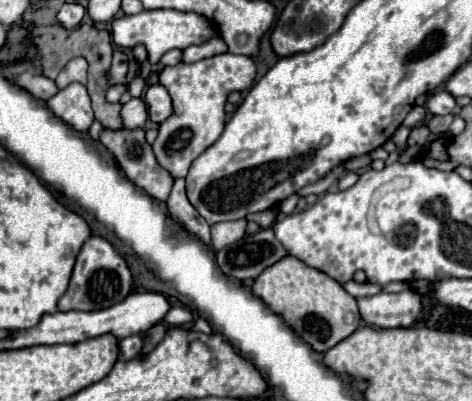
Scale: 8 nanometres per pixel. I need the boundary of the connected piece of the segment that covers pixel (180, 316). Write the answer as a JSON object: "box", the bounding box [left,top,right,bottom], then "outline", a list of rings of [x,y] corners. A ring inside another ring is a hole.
{"box":[163,306,193,326],"outline":[[[173,306],[163,319],[163,322],[165,325],[182,326],[193,320],[193,314],[188,308],[183,306]]]}

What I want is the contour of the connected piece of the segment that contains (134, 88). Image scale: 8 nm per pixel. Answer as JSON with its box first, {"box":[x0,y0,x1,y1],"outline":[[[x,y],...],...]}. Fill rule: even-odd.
{"box":[128,62,145,98],"outline":[[[137,62],[138,70],[136,72],[136,75],[132,81],[132,83],[128,87],[128,91],[132,98],[139,98],[142,96],[143,91],[145,89],[145,81],[141,77],[141,63]]]}

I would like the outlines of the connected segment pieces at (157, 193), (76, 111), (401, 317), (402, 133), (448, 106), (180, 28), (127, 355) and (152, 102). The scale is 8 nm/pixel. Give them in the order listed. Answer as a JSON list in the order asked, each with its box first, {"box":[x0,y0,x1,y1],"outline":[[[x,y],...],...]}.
[{"box":[100,129,174,201],"outline":[[[104,129],[102,135],[100,135],[100,141],[114,153],[114,157],[120,163],[120,167],[132,179],[132,183],[136,183],[140,189],[144,189],[150,197],[154,197],[158,201],[166,201],[168,199],[168,195],[172,191],[174,177],[164,167],[160,167],[160,163],[156,161],[154,153],[152,153],[152,147],[144,139],[144,129],[136,129],[136,131],[130,131],[130,129],[108,131],[108,129]]]},{"box":[48,83,94,131],"outline":[[[72,83],[66,89],[62,89],[48,101],[48,107],[56,117],[64,119],[64,123],[74,127],[76,131],[88,131],[94,123],[92,101],[86,85],[82,83]]]},{"box":[358,291,422,329],"outline":[[[412,291],[358,297],[358,307],[364,323],[380,329],[412,327],[422,317],[422,297]]]},{"box":[392,125,410,155],"outline":[[[401,125],[392,136],[392,140],[396,144],[397,151],[401,155],[406,147],[406,142],[410,129]]]},{"box":[426,91,456,115],"outline":[[[438,91],[430,95],[426,101],[426,111],[430,115],[446,115],[446,113],[452,113],[454,107],[456,107],[456,99],[448,95],[448,91]]]},{"box":[110,9,216,65],"outline":[[[158,9],[158,11],[142,11],[136,15],[124,15],[120,19],[114,19],[110,33],[112,33],[112,43],[122,51],[128,51],[136,45],[144,45],[148,49],[150,63],[154,65],[160,61],[160,55],[164,55],[164,51],[184,49],[192,43],[202,43],[204,39],[210,39],[212,35],[216,35],[216,29],[202,15]]]},{"box":[119,335,143,361],"outline":[[[133,335],[119,341],[120,353],[127,361],[139,354],[143,347],[143,340],[139,335]]]},{"box":[144,83,172,123],"outline":[[[154,83],[154,85],[148,85],[146,91],[144,91],[144,103],[148,107],[148,117],[154,121],[154,123],[162,123],[164,119],[168,119],[168,115],[172,115],[172,101],[170,101],[170,95],[168,91]]]}]

